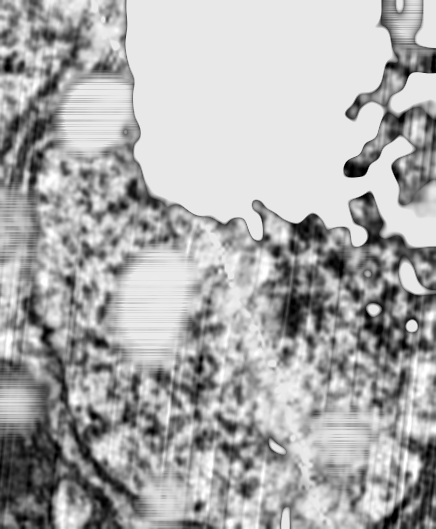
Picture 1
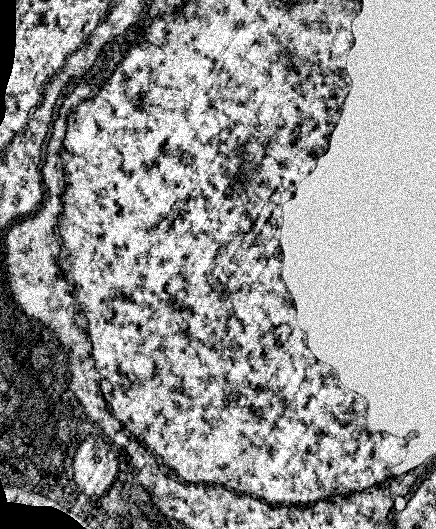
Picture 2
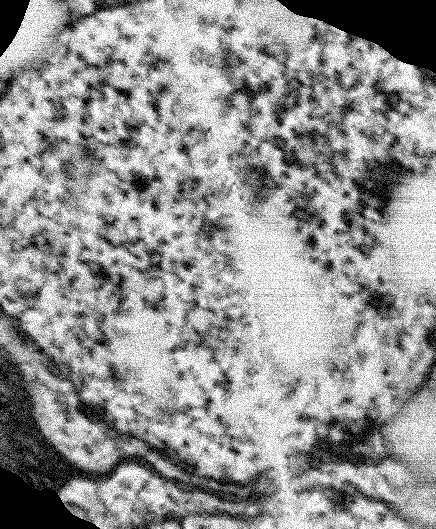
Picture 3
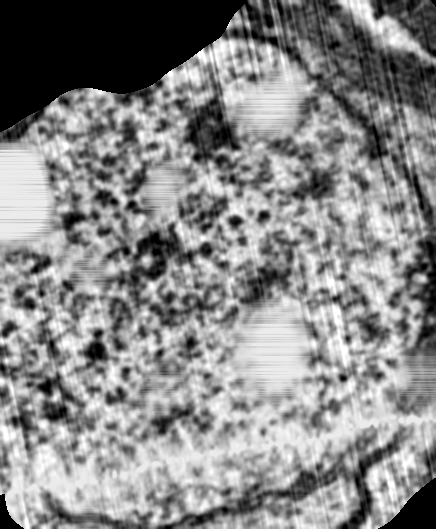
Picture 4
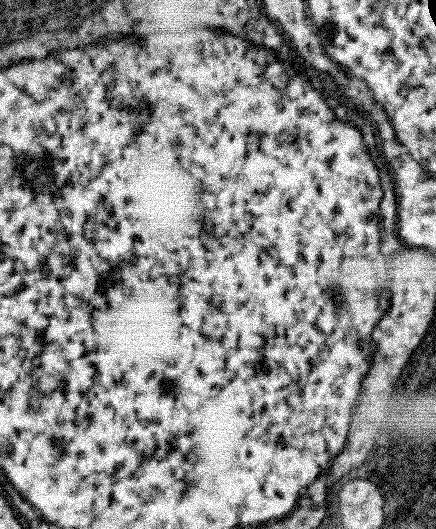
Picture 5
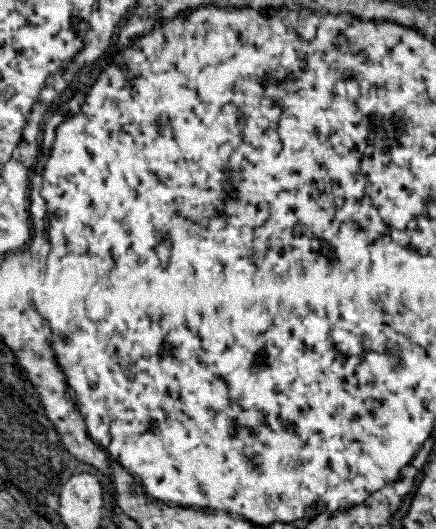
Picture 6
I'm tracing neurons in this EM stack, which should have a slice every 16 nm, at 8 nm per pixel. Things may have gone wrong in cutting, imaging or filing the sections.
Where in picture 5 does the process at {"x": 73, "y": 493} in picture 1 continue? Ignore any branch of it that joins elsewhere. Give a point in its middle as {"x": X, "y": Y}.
{"x": 362, "y": 507}

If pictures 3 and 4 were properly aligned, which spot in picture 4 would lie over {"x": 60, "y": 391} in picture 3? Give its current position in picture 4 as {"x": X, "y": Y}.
{"x": 271, "y": 507}

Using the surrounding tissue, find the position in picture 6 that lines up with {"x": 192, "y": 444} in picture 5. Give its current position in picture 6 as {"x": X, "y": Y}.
{"x": 242, "y": 418}

